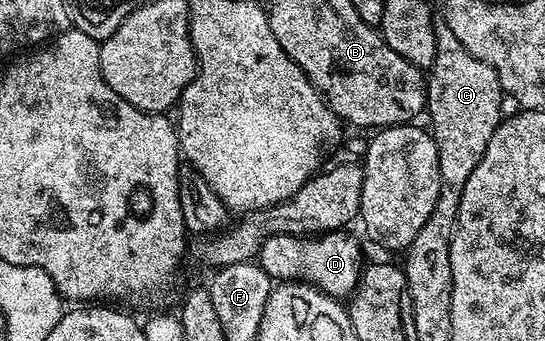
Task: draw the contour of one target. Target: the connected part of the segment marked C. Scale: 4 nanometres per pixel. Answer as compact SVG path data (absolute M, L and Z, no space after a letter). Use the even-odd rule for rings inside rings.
M443 21L434 22L436 34L436 48L434 49L434 61L426 75L426 119L429 119L432 140L438 149L438 177L440 188L438 189L438 201L434 201L434 213L426 217L426 225L418 229L418 237L412 242L416 246L416 255L442 255L442 261L450 257L450 245L452 234L456 228L458 217L458 205L462 201L462 189L466 189L466 181L470 181L470 173L478 169L478 161L482 161L482 153L486 153L486 145L490 145L490 137L500 128L502 114L500 110L506 104L506 96L500 82L498 73L486 61L474 57L454 33L450 33L450 25Z

